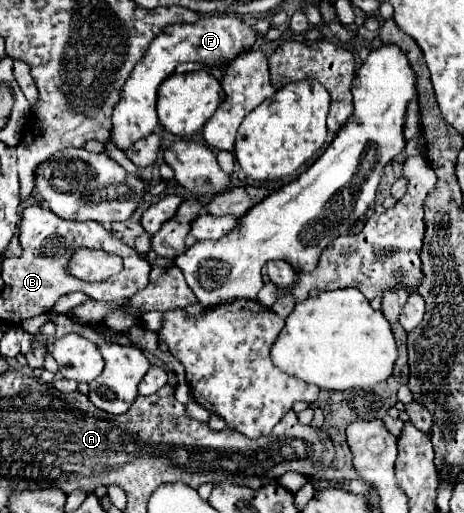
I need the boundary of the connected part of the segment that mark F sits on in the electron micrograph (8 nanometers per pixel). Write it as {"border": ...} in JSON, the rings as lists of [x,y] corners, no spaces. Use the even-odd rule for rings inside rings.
{"border":[[[199,20],[195,24],[171,24],[167,26],[153,42],[145,58],[137,62],[137,66],[129,74],[129,82],[125,82],[121,90],[121,98],[113,108],[113,130],[111,142],[119,150],[127,150],[133,142],[149,136],[159,126],[155,102],[157,102],[157,86],[175,72],[181,62],[203,62],[205,66],[221,66],[229,64],[229,60],[237,58],[241,52],[249,50],[257,40],[257,32],[243,24],[241,20]]]}

